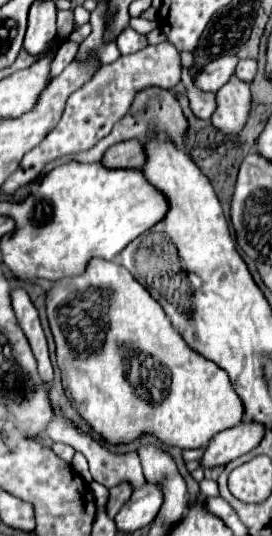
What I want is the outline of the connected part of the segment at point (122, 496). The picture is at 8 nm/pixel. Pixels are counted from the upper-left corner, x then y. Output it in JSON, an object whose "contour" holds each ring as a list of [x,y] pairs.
{"contour":[[[118,484],[118,486],[110,488],[110,500],[106,504],[106,512],[110,518],[114,518],[120,512],[120,508],[126,504],[130,494],[132,494],[130,484]]]}

